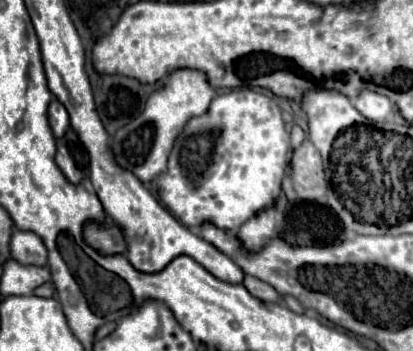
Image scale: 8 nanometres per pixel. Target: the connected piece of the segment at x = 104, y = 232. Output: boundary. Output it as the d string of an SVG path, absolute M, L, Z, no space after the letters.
M89 225L85 229L85 237L87 243L95 249L99 249L99 253L125 253L125 243L123 243L123 235L117 227L99 227L99 225Z

